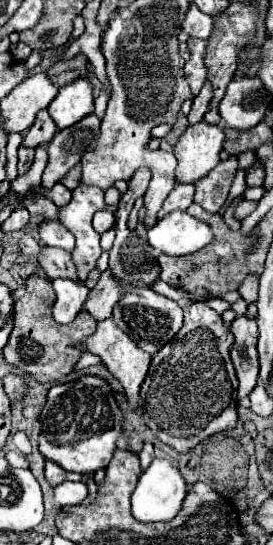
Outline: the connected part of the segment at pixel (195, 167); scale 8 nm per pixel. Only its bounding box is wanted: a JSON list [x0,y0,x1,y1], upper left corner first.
[173,122,225,182]

